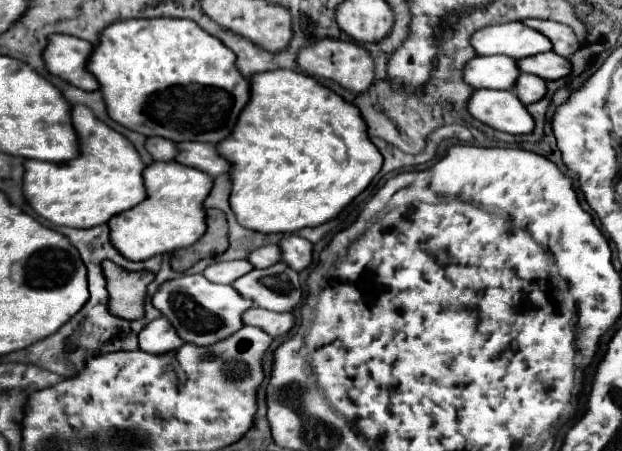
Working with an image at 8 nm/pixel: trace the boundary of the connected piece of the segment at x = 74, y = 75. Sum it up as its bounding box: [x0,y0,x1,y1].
[44,34,100,92]

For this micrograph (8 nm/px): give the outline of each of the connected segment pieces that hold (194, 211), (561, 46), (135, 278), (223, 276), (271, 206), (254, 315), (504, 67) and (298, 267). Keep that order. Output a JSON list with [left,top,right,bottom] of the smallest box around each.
[[108,162,212,260],[524,20,580,58],[102,260,154,320],[204,260,254,284],[218,70,382,234],[242,308,294,336],[464,56,520,90],[280,236,312,272]]

